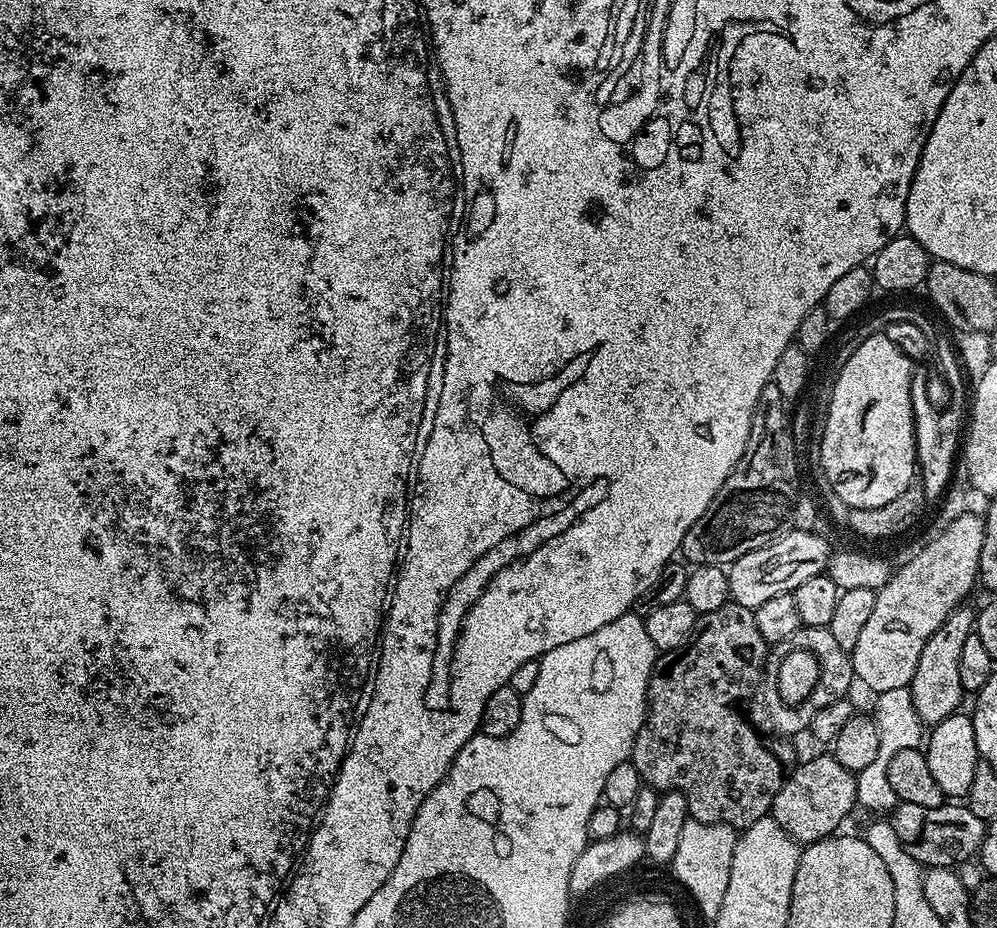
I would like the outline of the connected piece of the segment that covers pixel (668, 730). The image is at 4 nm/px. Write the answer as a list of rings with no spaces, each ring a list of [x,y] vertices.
[[[726,603],[718,610],[701,612],[690,638],[678,650],[661,652],[648,683],[648,710],[644,724],[634,738],[630,762],[638,770],[641,781],[657,793],[680,792],[688,803],[688,814],[701,826],[725,824],[737,830],[754,826],[769,815],[772,803],[786,779],[786,768],[767,748],[760,744],[756,728],[736,709],[736,703],[757,691],[764,674],[769,645],[758,630],[753,609]]]

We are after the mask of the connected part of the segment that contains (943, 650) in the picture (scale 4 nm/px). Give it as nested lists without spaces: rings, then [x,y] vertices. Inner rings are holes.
[[[961,606],[953,610],[930,634],[926,646],[922,646],[922,658],[918,658],[918,666],[914,670],[914,678],[910,685],[914,710],[918,710],[918,718],[925,726],[931,726],[950,718],[961,707],[960,703],[966,699],[962,686],[962,677],[958,675],[958,662],[962,655],[962,645],[966,638],[974,635],[977,609]]]

